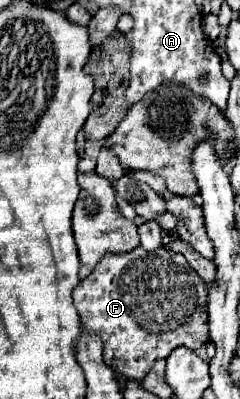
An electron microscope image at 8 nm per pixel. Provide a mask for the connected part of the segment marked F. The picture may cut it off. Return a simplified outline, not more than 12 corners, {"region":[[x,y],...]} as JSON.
{"region":[[144,247],[76,287],[104,363],[140,381],[210,341],[208,287]]}

